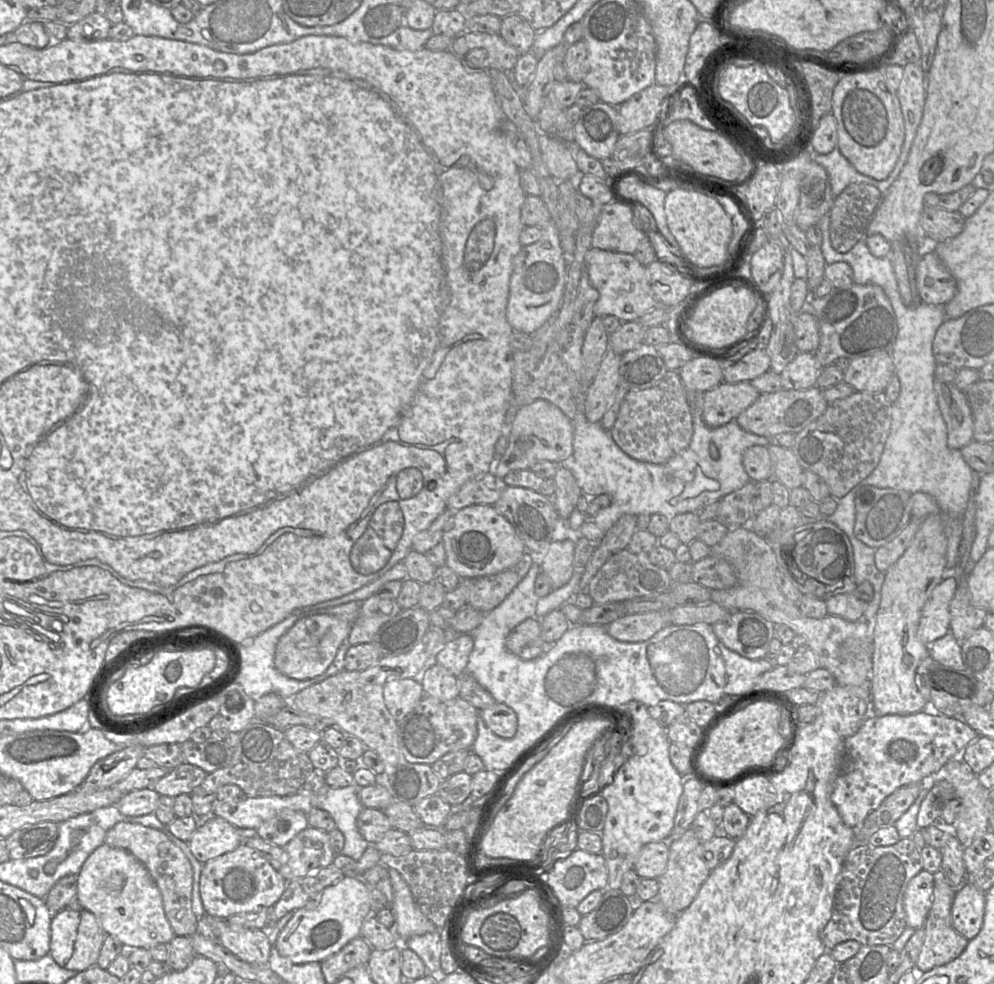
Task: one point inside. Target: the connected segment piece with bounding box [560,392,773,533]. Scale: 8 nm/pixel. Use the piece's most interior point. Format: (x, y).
(711, 467)

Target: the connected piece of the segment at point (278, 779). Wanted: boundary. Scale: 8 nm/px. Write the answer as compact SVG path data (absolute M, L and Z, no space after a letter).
M252 720L239 732L239 742L234 754L223 768L206 775L203 782L191 793L192 815L211 814L217 791L226 784L239 786L242 793L251 797L285 796L301 791L304 783L317 772L308 753L296 749L284 735L284 731L264 721Z

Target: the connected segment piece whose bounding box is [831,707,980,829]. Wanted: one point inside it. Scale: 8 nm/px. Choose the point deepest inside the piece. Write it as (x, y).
(887, 752)

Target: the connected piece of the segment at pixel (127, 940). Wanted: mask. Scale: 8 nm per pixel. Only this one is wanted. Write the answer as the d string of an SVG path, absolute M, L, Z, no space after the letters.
M103 843L88 856L77 875L77 899L80 901L83 909L95 915L103 931L107 935L117 938L126 949L151 949L156 945L169 943L176 936L165 915L162 895L158 886L150 876L146 867L136 857L124 849L111 847L108 844Z

